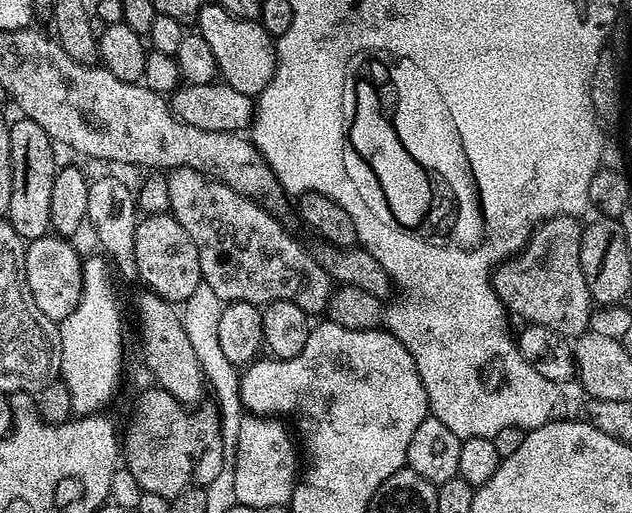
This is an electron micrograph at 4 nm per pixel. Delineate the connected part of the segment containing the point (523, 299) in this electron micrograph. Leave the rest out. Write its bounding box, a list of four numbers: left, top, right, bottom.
[491,212,595,336]

